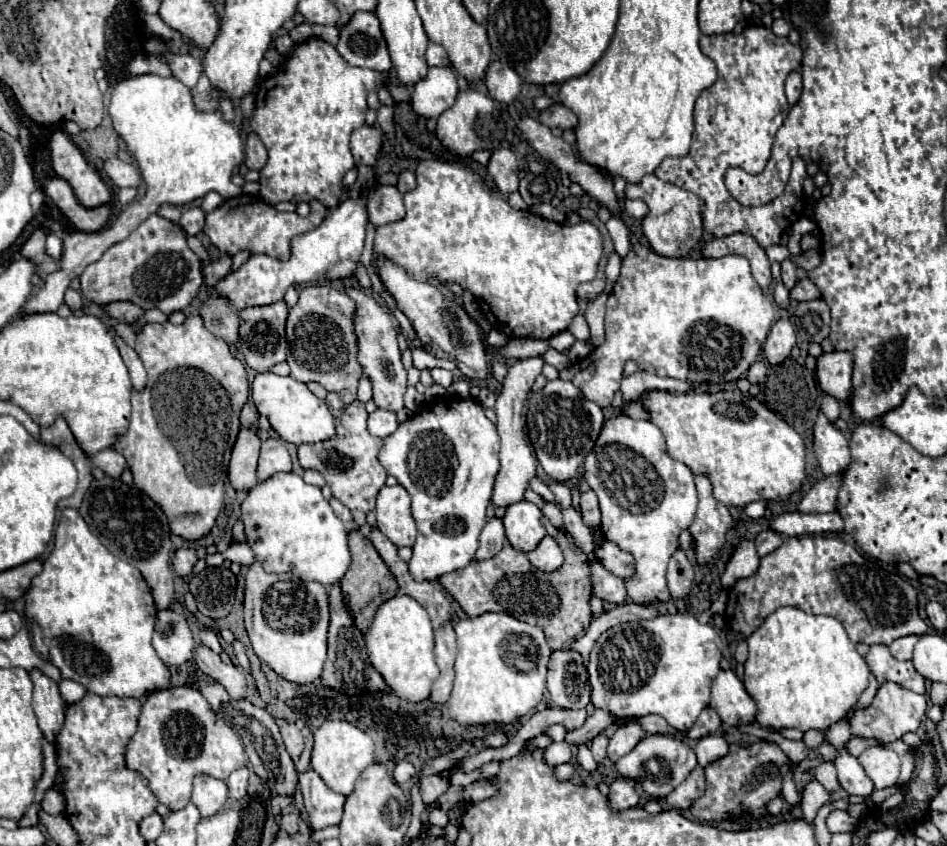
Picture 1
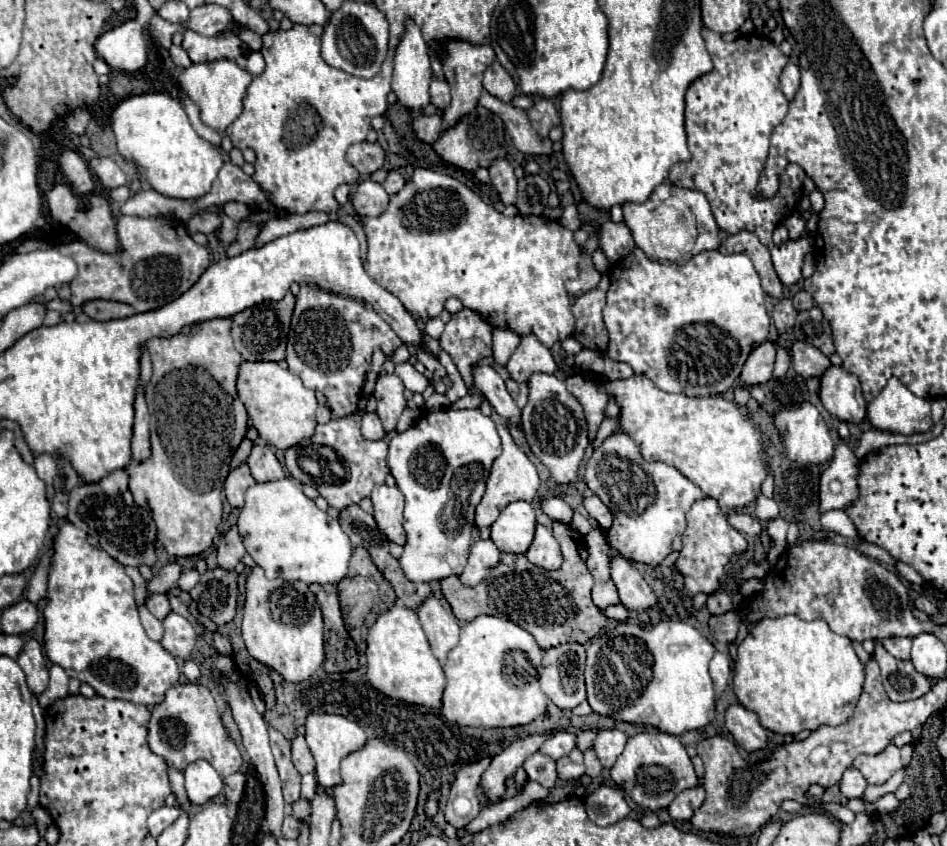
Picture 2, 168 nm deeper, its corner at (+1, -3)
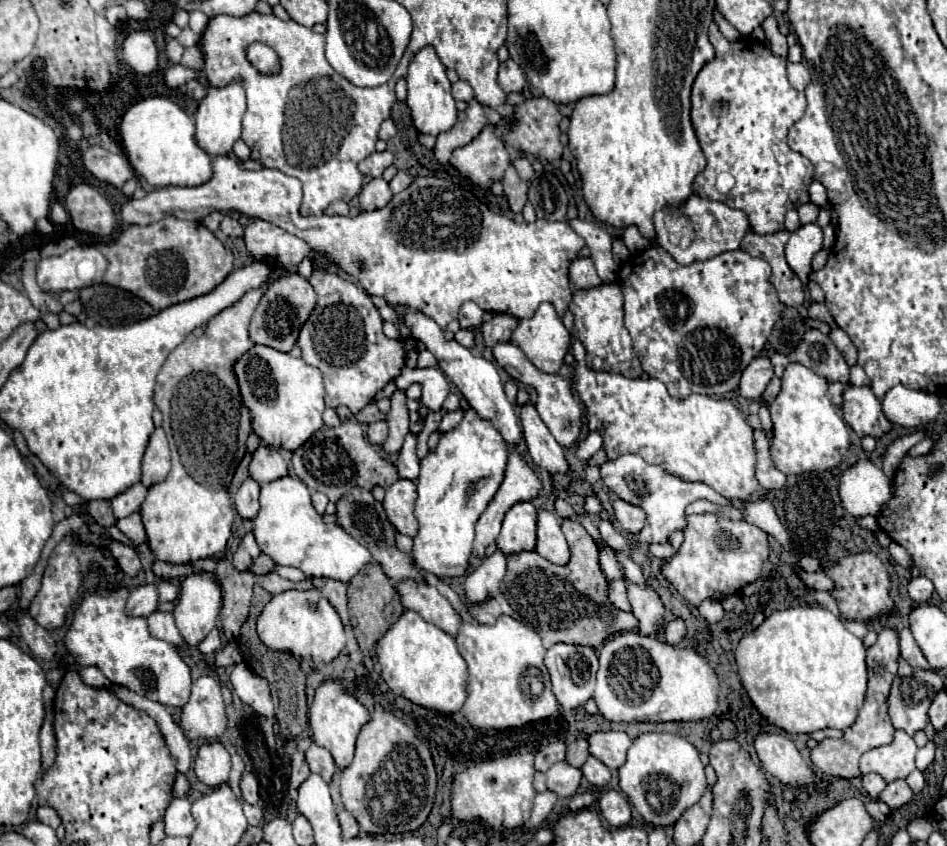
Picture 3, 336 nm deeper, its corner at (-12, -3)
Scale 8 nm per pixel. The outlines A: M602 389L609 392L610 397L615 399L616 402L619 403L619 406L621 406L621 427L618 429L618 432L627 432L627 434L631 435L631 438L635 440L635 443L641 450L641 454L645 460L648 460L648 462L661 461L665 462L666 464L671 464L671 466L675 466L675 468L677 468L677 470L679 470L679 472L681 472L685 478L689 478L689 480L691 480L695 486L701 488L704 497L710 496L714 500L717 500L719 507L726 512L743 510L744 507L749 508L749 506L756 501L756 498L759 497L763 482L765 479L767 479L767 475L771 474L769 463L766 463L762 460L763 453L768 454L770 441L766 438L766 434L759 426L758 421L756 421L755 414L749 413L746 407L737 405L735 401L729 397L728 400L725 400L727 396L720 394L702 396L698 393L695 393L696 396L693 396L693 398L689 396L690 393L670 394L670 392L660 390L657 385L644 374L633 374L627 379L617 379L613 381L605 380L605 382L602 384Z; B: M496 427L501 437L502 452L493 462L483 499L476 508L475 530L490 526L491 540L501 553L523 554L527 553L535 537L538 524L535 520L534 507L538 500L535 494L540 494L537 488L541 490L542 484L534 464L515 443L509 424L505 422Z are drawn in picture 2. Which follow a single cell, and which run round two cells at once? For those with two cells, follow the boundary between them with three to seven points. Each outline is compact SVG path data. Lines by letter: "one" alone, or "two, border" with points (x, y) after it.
A: one
B: two, border (534, 504), (524, 500), (511, 501), (500, 512), (491, 526)

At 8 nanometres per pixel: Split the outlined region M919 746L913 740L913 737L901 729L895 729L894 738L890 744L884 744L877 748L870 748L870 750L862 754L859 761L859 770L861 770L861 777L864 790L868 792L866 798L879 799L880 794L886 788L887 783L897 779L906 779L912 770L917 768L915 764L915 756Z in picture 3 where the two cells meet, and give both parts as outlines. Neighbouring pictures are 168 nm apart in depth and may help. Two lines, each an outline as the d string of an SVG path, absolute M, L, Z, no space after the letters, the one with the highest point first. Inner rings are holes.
M895 729L890 744L884 744L862 754L859 761L861 775L876 772L890 783L897 779L906 779L917 768L915 756L919 746L913 737L901 729Z
M876 772L861 775L859 782L862 781L864 790L868 792L866 798L868 799L879 799L880 794L886 788L886 781Z

